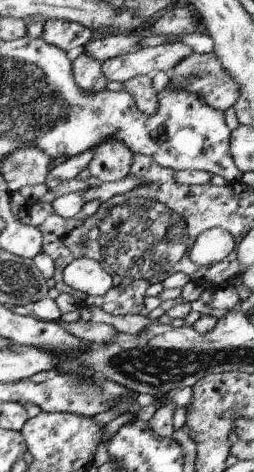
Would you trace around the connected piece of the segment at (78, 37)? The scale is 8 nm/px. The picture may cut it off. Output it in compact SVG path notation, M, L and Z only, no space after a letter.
M46 19L41 37L50 44L57 46L64 52L70 48L84 46L95 34L76 21L62 19Z

